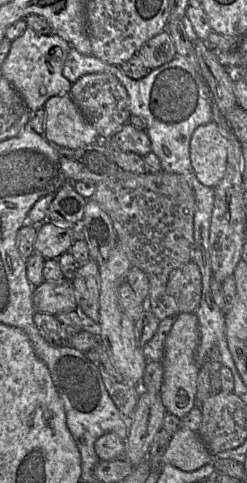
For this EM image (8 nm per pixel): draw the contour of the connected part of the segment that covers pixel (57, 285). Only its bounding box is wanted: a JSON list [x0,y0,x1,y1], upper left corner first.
[32,281,78,316]

